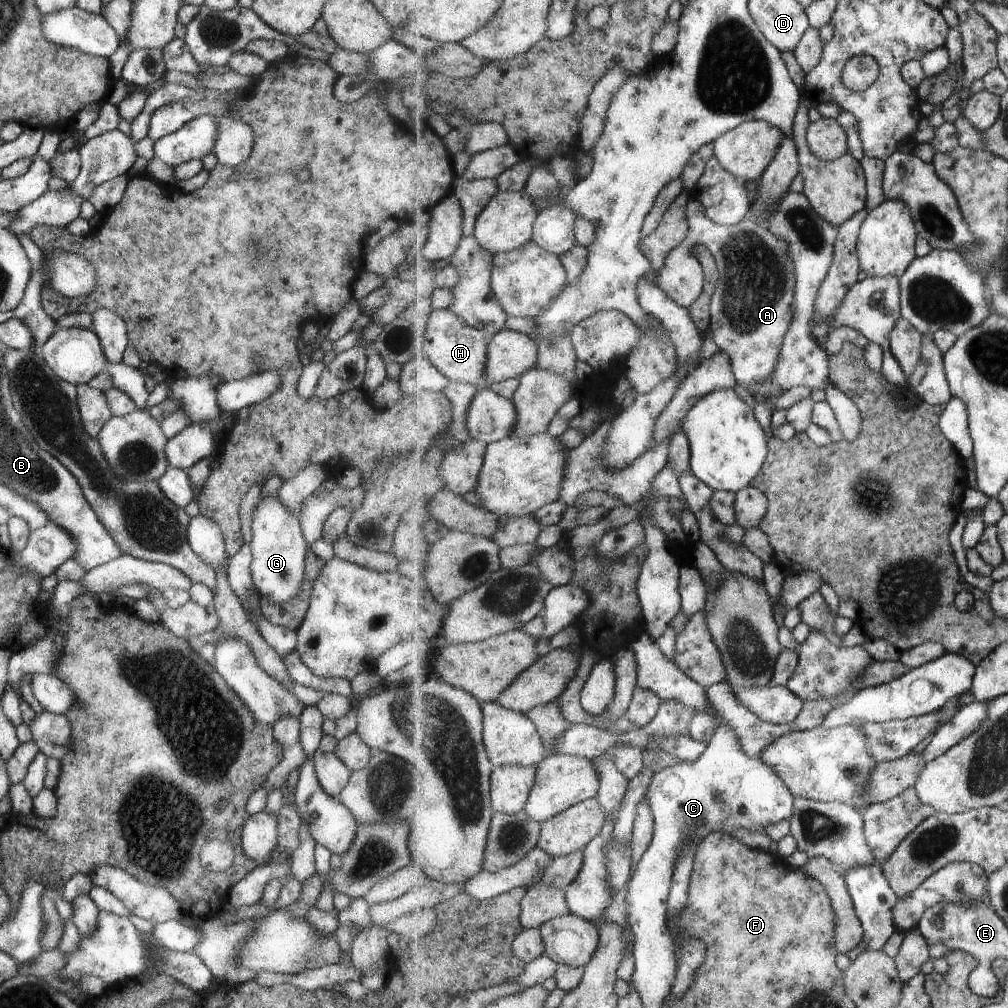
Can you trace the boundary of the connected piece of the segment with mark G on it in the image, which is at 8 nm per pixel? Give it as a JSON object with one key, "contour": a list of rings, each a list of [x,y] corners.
{"contour":[[[260,496],[259,502],[257,502],[257,506],[255,510],[253,510],[252,520],[251,520],[251,532],[252,532],[252,540],[249,543],[251,549],[251,562],[249,563],[249,574],[252,580],[252,588],[255,590],[256,594],[259,596],[267,596],[268,600],[271,603],[284,603],[292,599],[296,594],[297,591],[300,589],[300,584],[303,578],[303,571],[305,566],[305,557],[306,552],[308,551],[308,544],[305,542],[304,536],[301,534],[299,530],[298,520],[297,517],[290,511],[283,506],[279,500],[275,497],[266,497],[263,499]]]}

